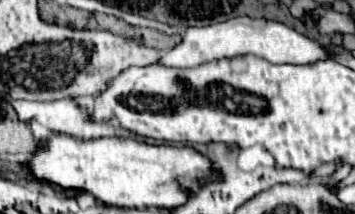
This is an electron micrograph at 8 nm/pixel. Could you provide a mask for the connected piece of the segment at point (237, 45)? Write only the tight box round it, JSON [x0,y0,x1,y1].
[163,17,331,67]

